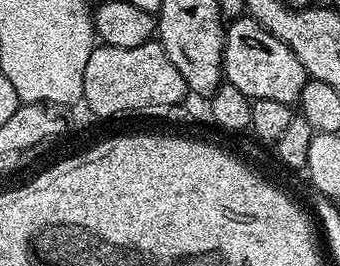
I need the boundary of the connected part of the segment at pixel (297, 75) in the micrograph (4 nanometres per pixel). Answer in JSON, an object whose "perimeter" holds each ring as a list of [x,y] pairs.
{"perimeter":[[[250,17],[232,19],[226,24],[223,36],[223,74],[226,82],[241,89],[241,93],[245,93],[247,98],[252,101],[264,99],[292,105],[298,104],[301,89],[307,84],[309,78],[301,61],[297,61],[293,49],[289,49],[289,45],[285,45],[285,41],[281,41],[276,32],[266,31],[256,19]]]}

